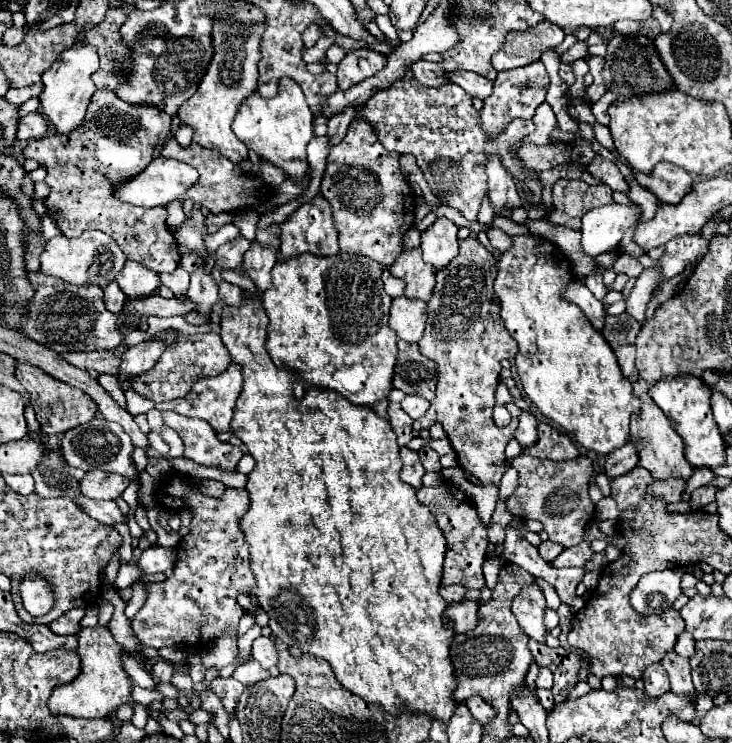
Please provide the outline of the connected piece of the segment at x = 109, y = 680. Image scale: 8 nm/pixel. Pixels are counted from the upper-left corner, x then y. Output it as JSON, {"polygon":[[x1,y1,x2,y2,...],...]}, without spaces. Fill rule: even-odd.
{"polygon":[[88,626,78,634,78,654,82,658,82,672,70,684,58,686,50,700,48,708,54,714,72,716,72,718,106,718,122,704,128,704,132,698,134,680,122,666,122,654,128,654,112,636,108,626]]}

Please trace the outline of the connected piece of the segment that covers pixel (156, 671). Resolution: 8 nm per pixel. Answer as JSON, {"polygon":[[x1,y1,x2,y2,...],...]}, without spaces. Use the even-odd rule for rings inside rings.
{"polygon":[[158,660,150,670,150,676,154,680,154,688,158,688,158,684,168,684,172,678,172,672,174,672,174,666,170,662]]}

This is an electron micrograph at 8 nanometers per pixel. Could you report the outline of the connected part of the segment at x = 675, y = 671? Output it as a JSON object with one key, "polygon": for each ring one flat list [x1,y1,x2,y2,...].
{"polygon":[[670,650,660,660,660,664,664,666,664,670,670,676,670,688,672,688,674,694,686,694,690,698,696,698,694,684,692,684,692,678,690,678,690,664,688,664,686,658,682,658,674,650]]}

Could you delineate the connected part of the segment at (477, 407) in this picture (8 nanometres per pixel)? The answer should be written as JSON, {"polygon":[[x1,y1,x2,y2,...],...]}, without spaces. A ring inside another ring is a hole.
{"polygon":[[468,236,460,240,460,252,458,256,442,268,442,272,436,272,436,288,432,298,428,300,428,320,426,320,426,332,422,340,418,342,420,352,428,356,430,360,436,362,438,366,438,384,436,384,436,398,430,402,430,408,424,418,414,420,414,436,422,428,430,428,434,422,440,422,448,440,452,442,452,448,458,454,458,464,466,468,470,474,478,476,482,484,498,484,504,470,506,470,506,458,504,458,504,448,508,440,514,436,514,430,518,428,518,416,520,408,514,402,508,402,506,408,512,414,512,420,506,428,498,428,492,410,496,406,494,392,498,386,500,378,500,362,502,360,512,360,518,354,518,342,508,334,506,326,502,324,500,318,500,304,494,292,494,280,498,276,496,268,496,258,478,242,476,236]]}

